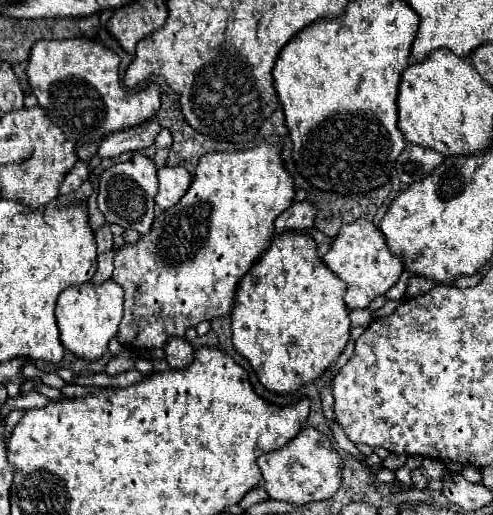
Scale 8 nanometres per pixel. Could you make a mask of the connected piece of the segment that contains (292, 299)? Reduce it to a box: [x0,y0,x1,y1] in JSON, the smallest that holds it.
[232,232,350,394]

